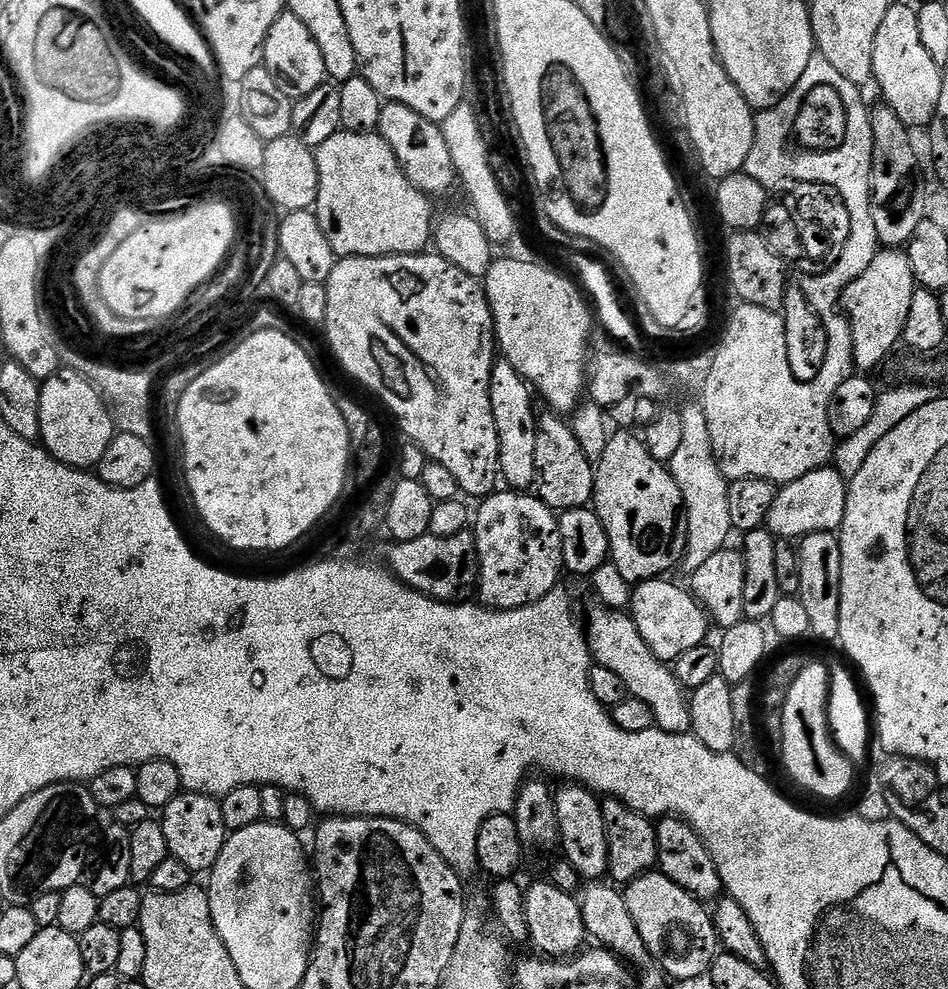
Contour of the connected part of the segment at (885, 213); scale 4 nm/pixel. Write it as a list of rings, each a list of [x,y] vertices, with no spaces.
[[[880,106],[872,112],[872,129],[874,130],[874,158],[872,159],[872,209],[874,210],[874,227],[878,229],[878,238],[884,248],[903,249],[914,238],[918,222],[925,219],[926,198],[917,171],[918,161],[914,158],[910,146],[908,128],[887,106]]]

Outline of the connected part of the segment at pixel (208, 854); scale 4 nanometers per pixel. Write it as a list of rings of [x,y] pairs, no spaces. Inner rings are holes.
[[[181,791],[180,796],[170,802],[170,806],[163,808],[162,823],[169,857],[182,862],[182,866],[194,874],[211,873],[212,867],[218,862],[218,854],[222,854],[222,846],[230,835],[226,822],[222,822],[220,800],[197,792]]]

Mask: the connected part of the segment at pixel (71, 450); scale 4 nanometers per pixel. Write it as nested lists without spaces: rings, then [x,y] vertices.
[[[71,370],[58,371],[41,383],[38,422],[42,447],[55,460],[81,470],[92,470],[99,465],[118,432],[100,391],[86,377]]]

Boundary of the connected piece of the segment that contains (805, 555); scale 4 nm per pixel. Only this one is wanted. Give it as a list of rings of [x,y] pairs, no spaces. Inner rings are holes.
[[[819,532],[803,537],[798,544],[800,558],[800,601],[810,617],[810,633],[820,640],[839,641],[840,583],[842,582],[842,554],[840,537],[835,532]]]

